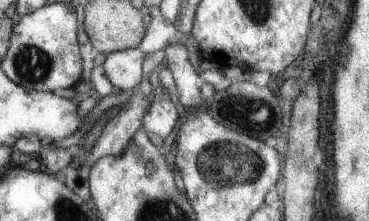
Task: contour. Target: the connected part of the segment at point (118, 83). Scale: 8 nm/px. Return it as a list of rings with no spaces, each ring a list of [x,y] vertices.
[[[129,48],[108,53],[102,64],[112,86],[130,92],[143,78],[143,60],[145,53],[139,48]]]

